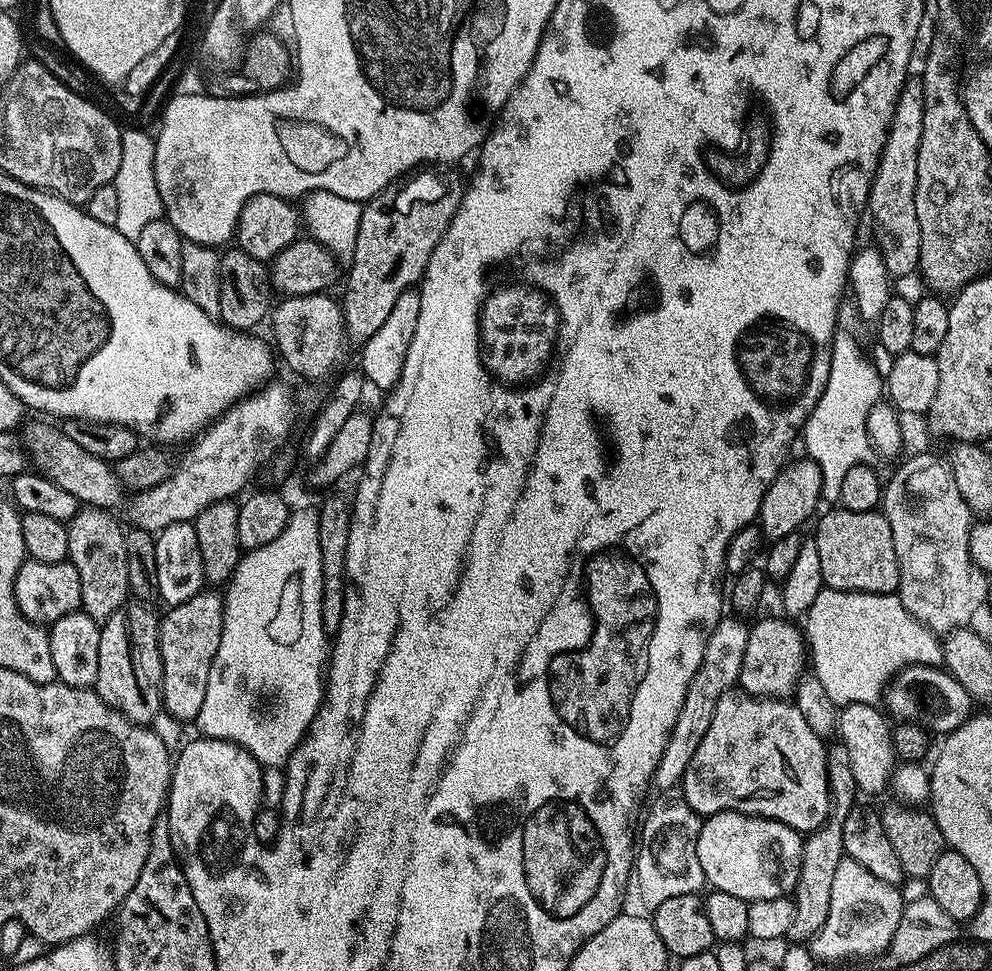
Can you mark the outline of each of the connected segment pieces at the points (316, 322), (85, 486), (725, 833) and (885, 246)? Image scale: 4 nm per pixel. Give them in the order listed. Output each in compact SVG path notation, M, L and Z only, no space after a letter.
M322 292L290 296L281 299L270 312L271 339L279 359L281 356L298 375L305 376L308 380L320 380L323 376L330 375L339 366L344 348L346 349L344 310L330 297L331 295Z
M32 419L23 425L22 439L31 463L37 464L35 467L47 480L62 486L62 490L74 494L74 498L78 498L81 505L89 508L116 510L120 503L120 507L125 503L125 486L118 478L115 467L109 461L94 458L94 454L86 454L86 450L82 450L78 442L70 442L68 435L57 425L55 428L52 424L43 424L40 421L43 419Z
M719 812L701 823L700 833L696 839L696 853L698 862L702 865L705 881L709 885L712 884L711 887L715 891L734 894L734 898L751 902L766 898L791 897L795 893L803 845L801 833L777 820L747 816L744 812Z
M912 78L900 91L888 137L880 155L880 165L872 180L868 195L867 211L880 231L878 247L886 262L889 277L908 276L920 266L920 243L922 234L918 230L918 214L914 206L914 194L918 182L918 142L922 142L922 114L924 113L924 85Z

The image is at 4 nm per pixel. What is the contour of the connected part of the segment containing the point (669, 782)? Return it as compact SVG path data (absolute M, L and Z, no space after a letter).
M725 615L718 626L714 626L714 634L710 634L710 642L706 642L706 654L702 654L702 666L698 666L698 674L694 674L686 690L686 702L682 702L682 710L678 710L678 722L674 722L666 750L662 750L662 758L652 775L651 787L656 788L657 793L668 792L683 781L686 766L690 766L690 758L694 758L694 750L698 750L702 743L702 737L710 726L710 718L714 718L714 706L718 706L718 698L739 685L749 625L735 620L740 618L731 615Z

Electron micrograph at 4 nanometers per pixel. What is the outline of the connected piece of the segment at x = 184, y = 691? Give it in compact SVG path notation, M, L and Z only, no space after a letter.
M202 590L194 594L190 602L171 605L167 611L158 620L162 658L162 708L175 720L192 722L198 710L202 710L202 701L206 698L206 682L210 682L210 666L214 662L214 654L218 654L224 601L219 591Z

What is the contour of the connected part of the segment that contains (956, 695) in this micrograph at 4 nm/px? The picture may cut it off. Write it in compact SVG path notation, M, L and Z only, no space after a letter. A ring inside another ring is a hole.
M911 664L894 676L884 690L883 707L893 721L917 724L929 733L947 734L958 730L974 714L974 701L951 673L943 667ZM888 707L888 708L887 708Z

